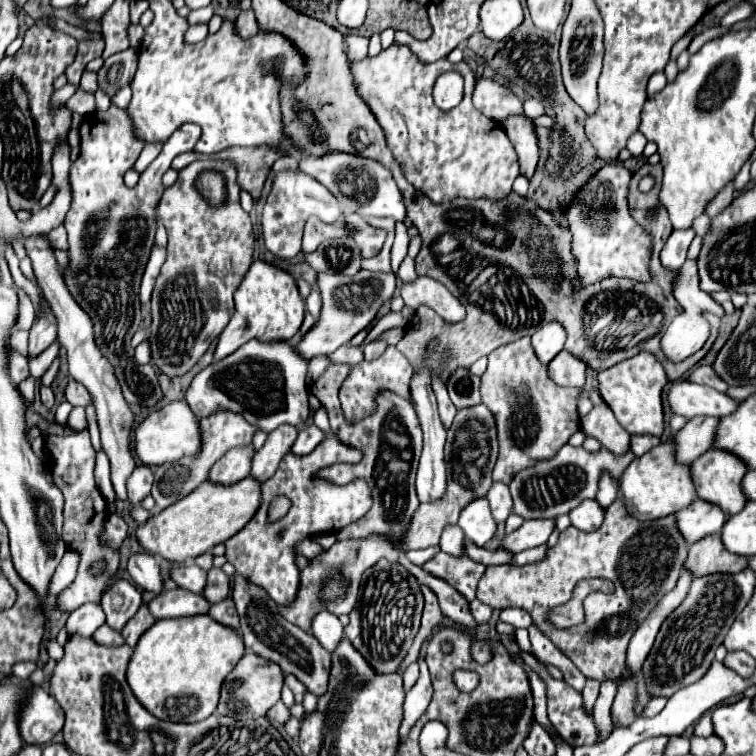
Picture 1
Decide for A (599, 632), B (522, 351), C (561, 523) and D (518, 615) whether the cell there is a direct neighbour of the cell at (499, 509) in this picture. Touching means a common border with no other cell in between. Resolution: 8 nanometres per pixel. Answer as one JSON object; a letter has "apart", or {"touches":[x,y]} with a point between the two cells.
{"A":"apart","B":{"touches":[502,482]},"C":"apart","D":"apart"}

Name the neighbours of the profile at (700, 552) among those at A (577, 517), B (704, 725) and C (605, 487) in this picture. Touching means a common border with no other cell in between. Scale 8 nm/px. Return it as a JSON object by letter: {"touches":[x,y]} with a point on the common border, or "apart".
{"A":"apart","B":"apart","C":"apart"}

